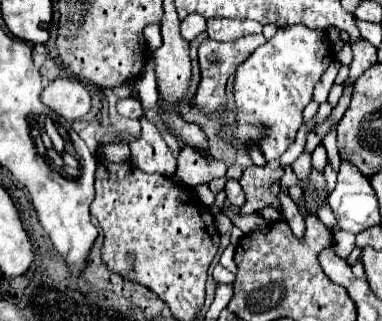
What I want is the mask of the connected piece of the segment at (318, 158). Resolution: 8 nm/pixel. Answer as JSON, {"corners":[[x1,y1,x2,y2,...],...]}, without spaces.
{"corners":[[317,145,317,149,313,151,313,167,323,171,325,169,325,163,327,163,327,151,325,151,325,145]]}

